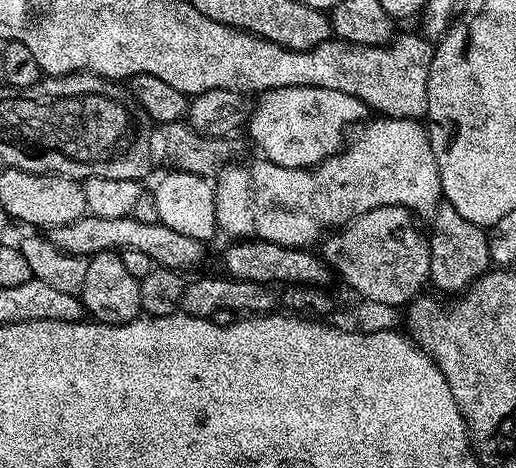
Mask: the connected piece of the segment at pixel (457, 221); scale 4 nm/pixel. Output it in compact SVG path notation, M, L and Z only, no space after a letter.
M447 201L441 202L435 215L430 220L432 233L427 236L430 255L430 269L428 278L431 286L440 291L463 293L475 279L479 279L489 270L492 258L488 248L488 231L474 225L454 209Z

